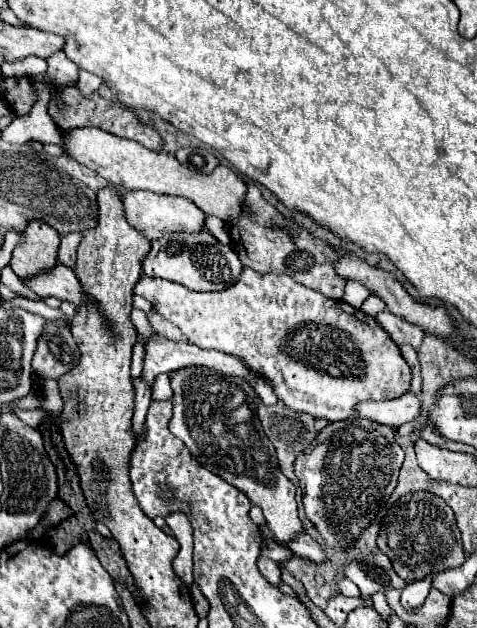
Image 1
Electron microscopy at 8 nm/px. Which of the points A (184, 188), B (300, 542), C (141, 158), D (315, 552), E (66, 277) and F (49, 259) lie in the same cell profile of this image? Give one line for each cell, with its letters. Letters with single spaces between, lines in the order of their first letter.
A C
B D
E
F

